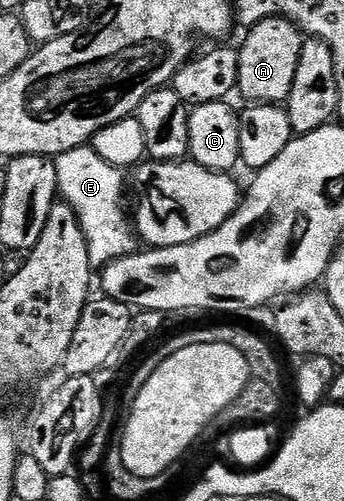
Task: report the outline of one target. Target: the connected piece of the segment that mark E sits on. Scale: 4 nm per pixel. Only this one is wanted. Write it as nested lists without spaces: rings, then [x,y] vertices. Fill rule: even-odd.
[[[93,146],[77,147],[65,151],[54,159],[58,194],[76,213],[80,229],[88,241],[88,257],[95,268],[101,269],[114,259],[132,255],[139,250],[140,240],[128,218],[128,211],[122,208],[123,168],[108,165],[96,153]]]

